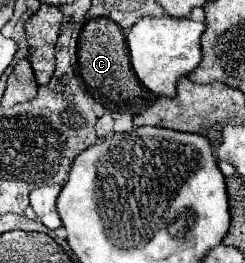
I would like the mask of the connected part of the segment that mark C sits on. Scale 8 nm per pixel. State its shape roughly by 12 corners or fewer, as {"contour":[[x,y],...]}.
{"contour":[[90,19],[78,39],[86,85],[110,101],[130,101],[142,85],[124,33]]}

